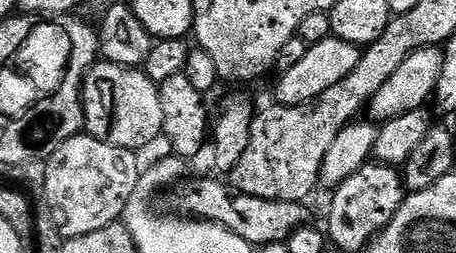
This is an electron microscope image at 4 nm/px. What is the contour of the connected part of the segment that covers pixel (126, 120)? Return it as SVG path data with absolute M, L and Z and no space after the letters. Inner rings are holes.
M104 60L94 62L90 70L85 73L85 83L81 86L81 108L85 113L84 133L89 134L95 140L103 140L103 144L115 144L115 148L127 148L134 152L141 152L144 146L151 145L156 138L160 139L163 134L163 104L159 104L159 92L157 91L157 87L158 83L150 80L150 78L146 76L144 69L120 66L114 62L106 62Z

